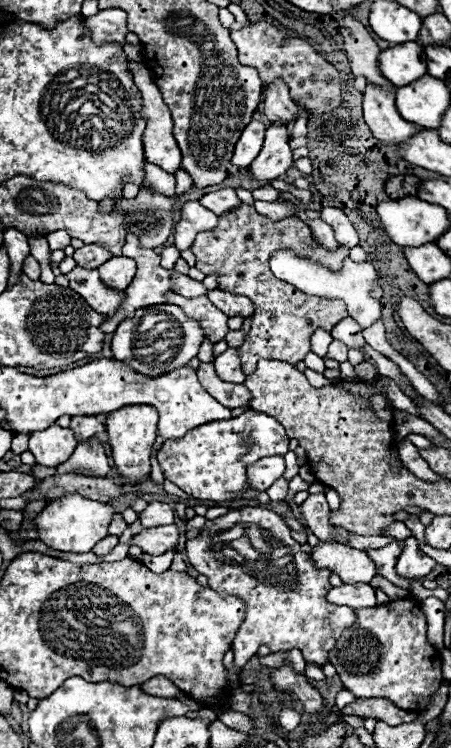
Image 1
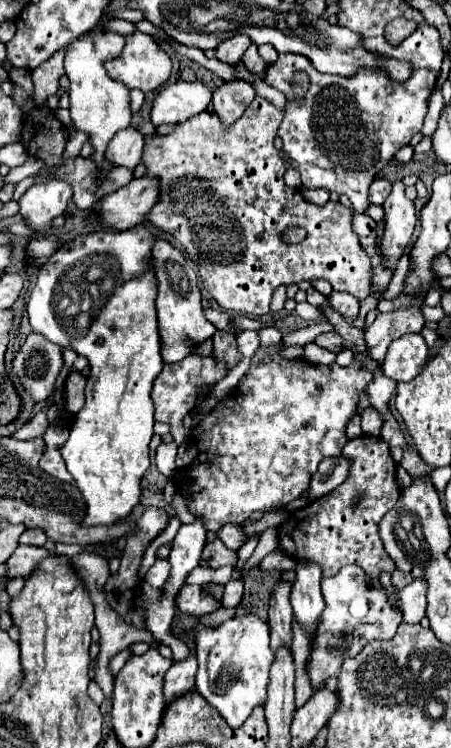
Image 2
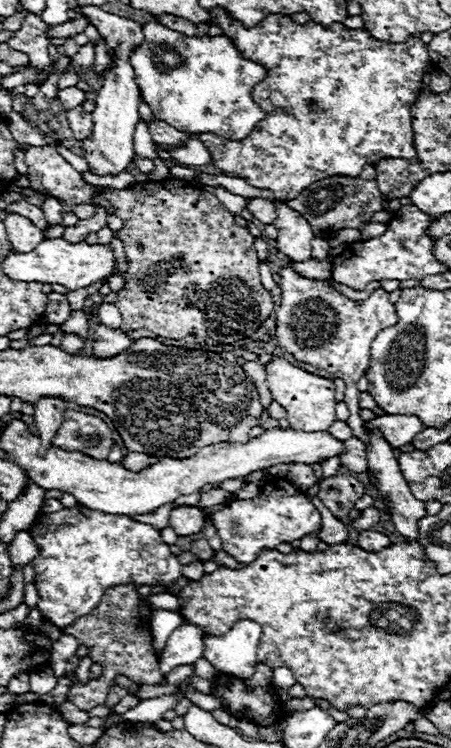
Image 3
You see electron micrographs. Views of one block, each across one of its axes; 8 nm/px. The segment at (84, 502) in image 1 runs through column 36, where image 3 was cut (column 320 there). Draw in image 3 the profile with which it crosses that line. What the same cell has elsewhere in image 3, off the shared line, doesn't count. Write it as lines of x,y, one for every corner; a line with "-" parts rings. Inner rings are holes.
282,478
278,482
268,482
268,496
260,492
252,500
236,500
232,506
214,512
212,520
222,540
224,552
228,552
240,564
254,562
260,550
276,548
280,542
294,542
308,534
318,536
322,528
322,516
312,506
308,496

